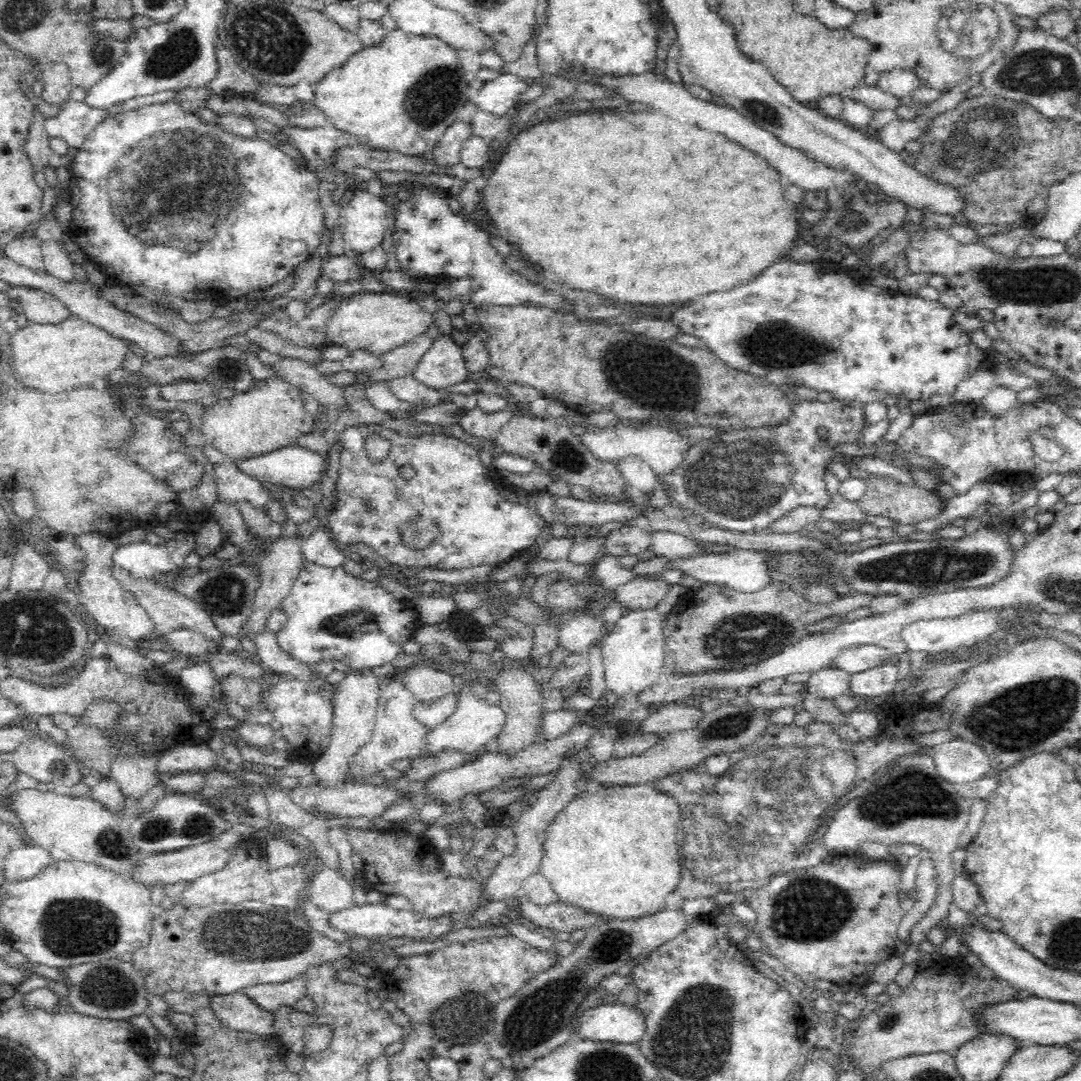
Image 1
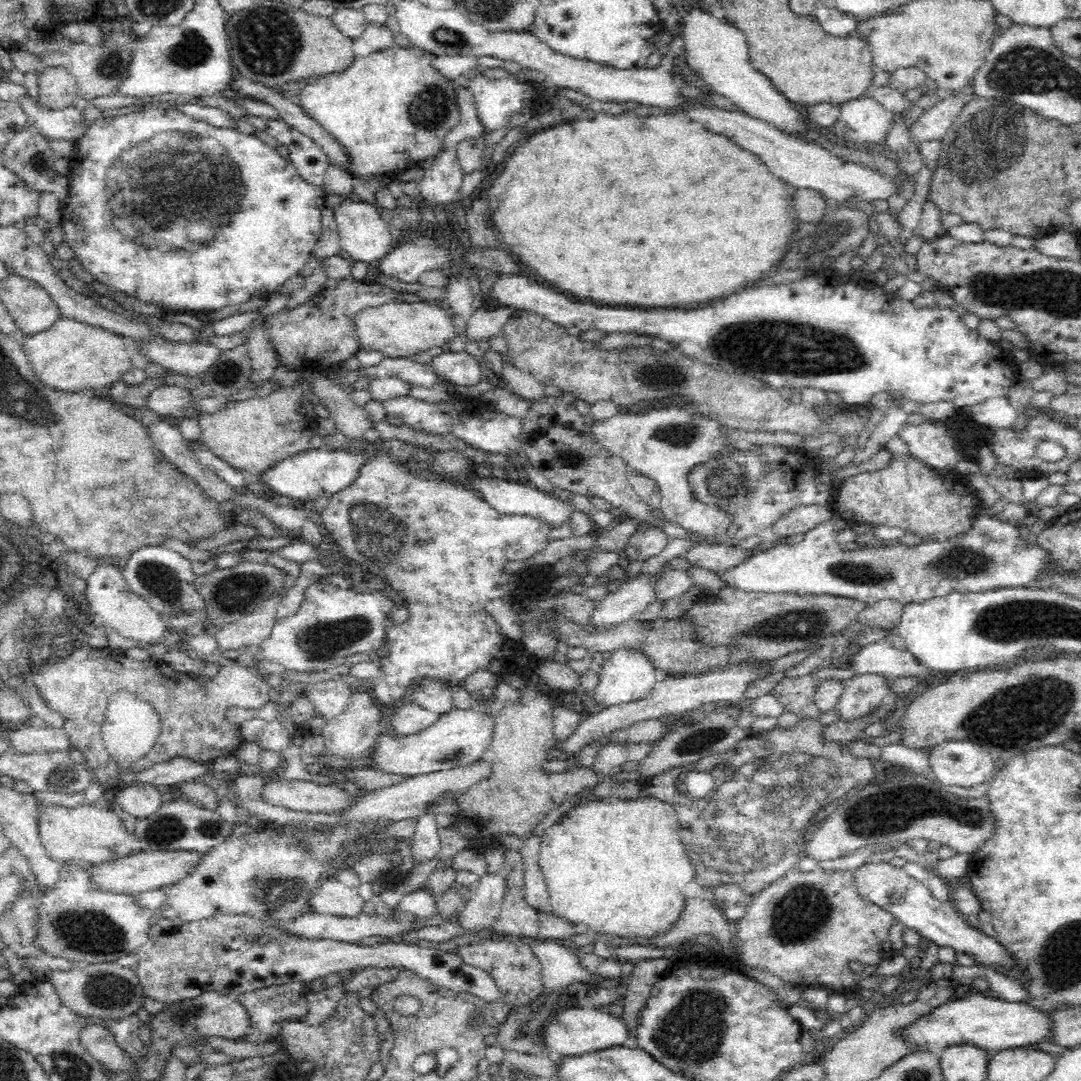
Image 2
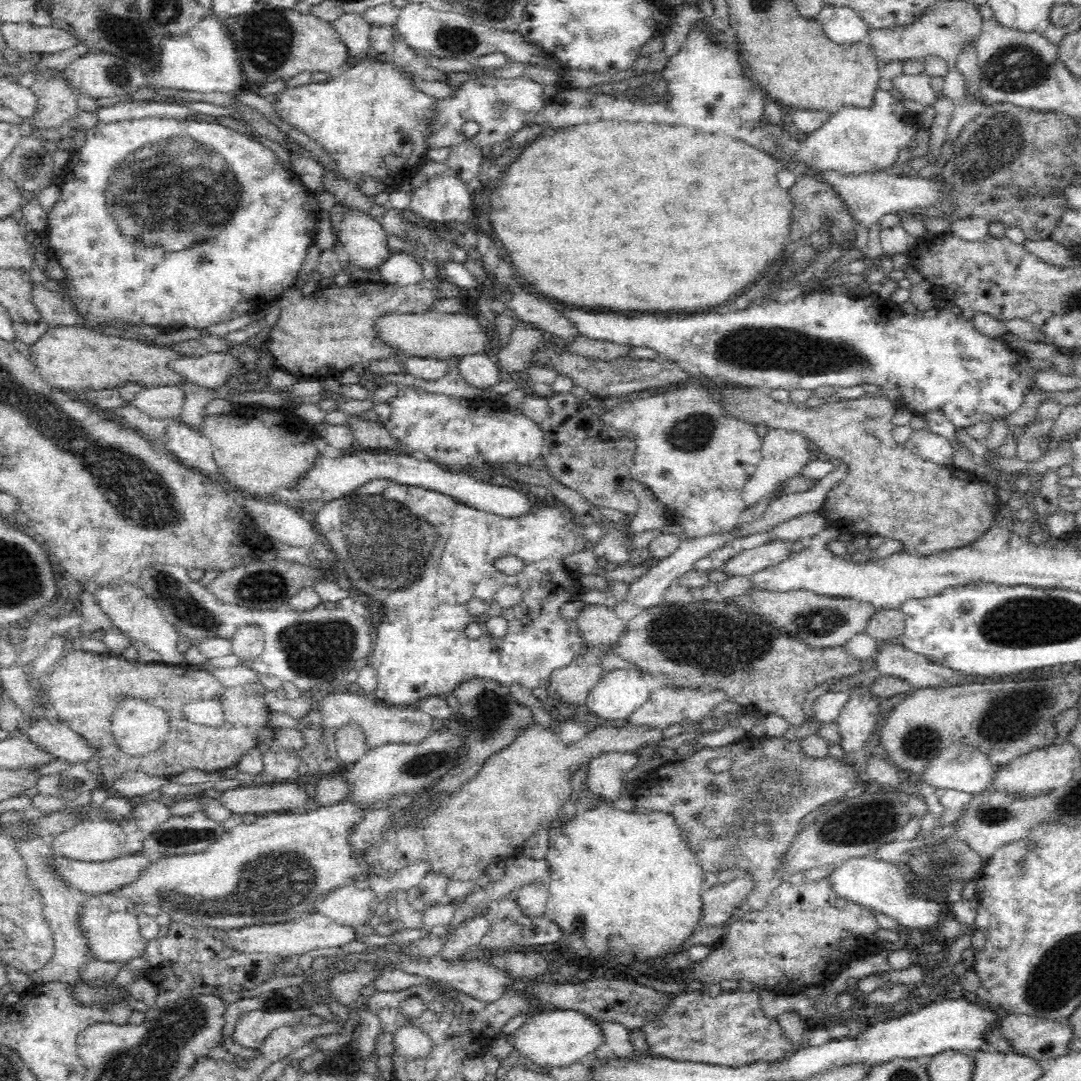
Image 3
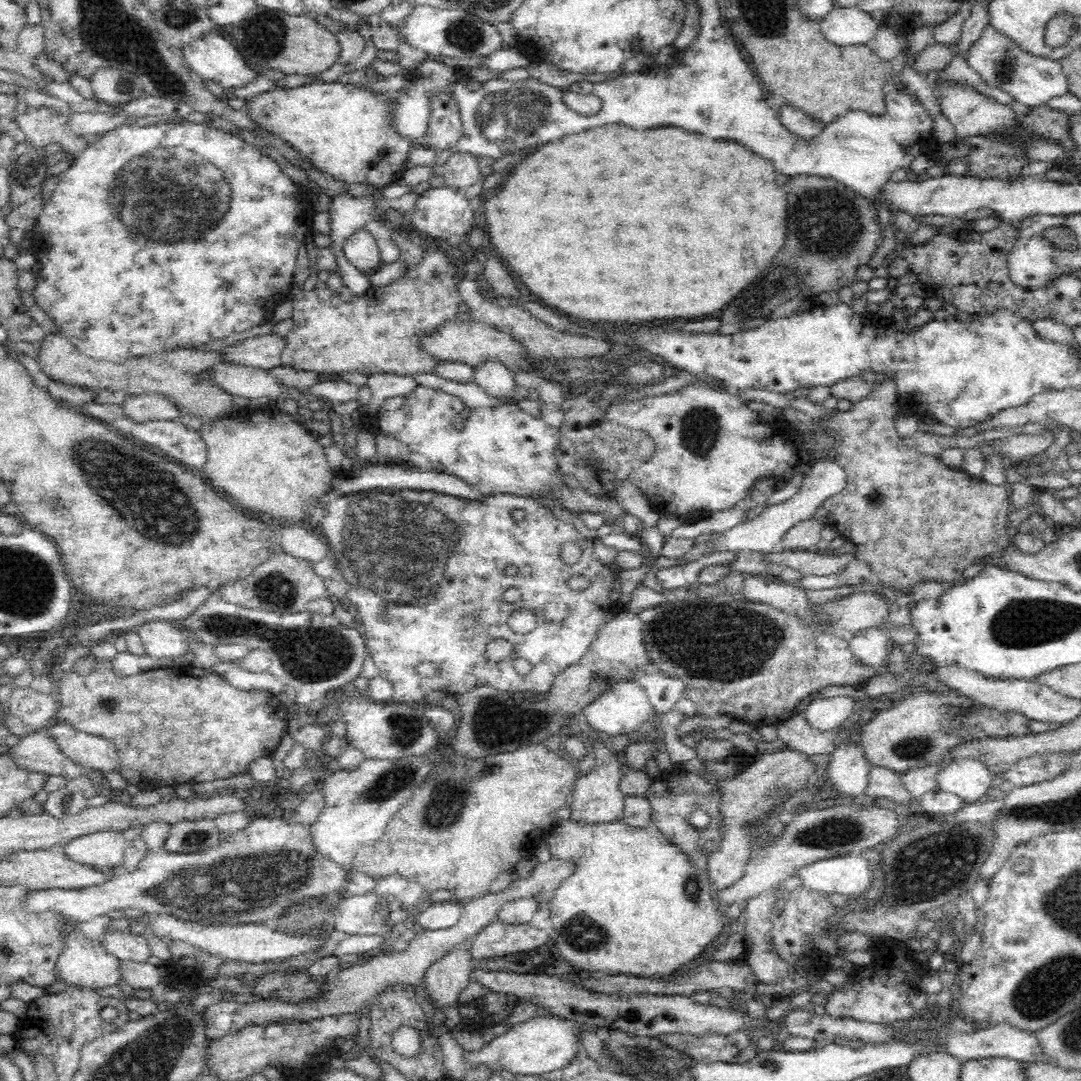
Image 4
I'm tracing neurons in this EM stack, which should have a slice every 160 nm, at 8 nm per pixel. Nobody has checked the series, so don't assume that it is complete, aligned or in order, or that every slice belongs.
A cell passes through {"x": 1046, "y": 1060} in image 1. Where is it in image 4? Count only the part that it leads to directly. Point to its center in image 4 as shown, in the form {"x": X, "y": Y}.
{"x": 983, "y": 1080}

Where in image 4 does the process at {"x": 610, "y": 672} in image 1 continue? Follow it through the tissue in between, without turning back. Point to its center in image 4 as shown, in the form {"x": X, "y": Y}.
{"x": 620, "y": 711}

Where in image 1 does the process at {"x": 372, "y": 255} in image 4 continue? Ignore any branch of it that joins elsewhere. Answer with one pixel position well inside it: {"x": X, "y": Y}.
{"x": 364, "y": 221}

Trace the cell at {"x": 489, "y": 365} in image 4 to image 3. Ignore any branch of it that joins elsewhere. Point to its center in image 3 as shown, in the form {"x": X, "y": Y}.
{"x": 480, "y": 371}

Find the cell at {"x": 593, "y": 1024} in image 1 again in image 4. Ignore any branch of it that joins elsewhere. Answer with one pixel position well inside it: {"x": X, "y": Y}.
{"x": 545, "y": 1044}

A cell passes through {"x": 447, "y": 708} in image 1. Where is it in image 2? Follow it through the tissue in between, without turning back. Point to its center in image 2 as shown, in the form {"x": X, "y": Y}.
{"x": 410, "y": 719}

